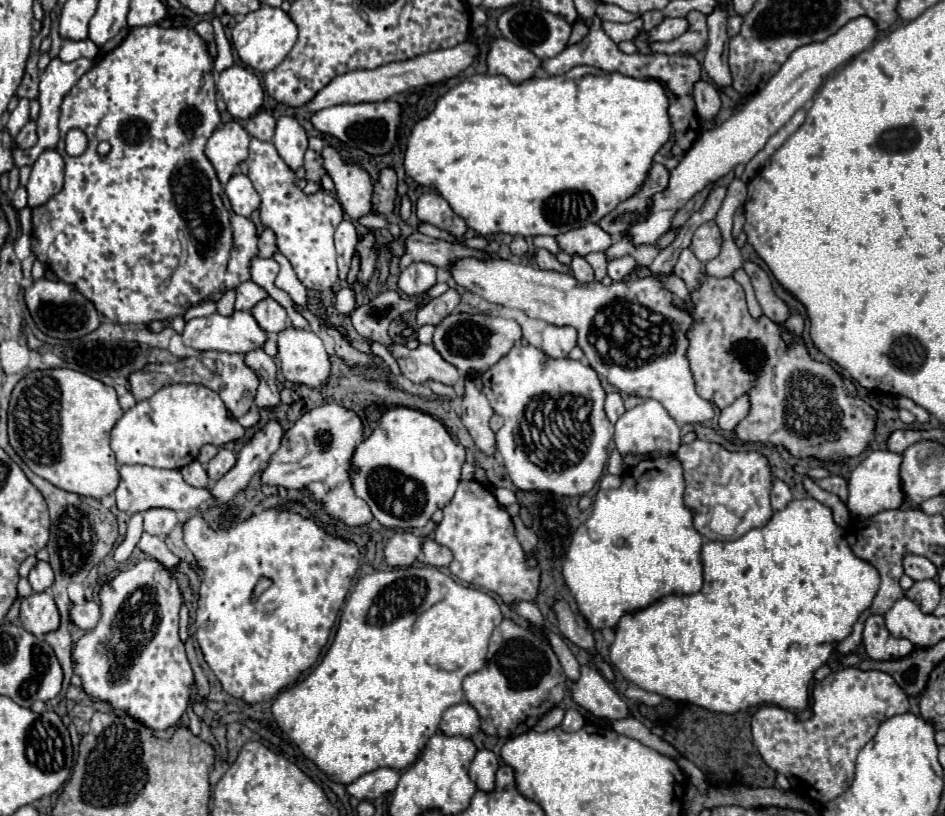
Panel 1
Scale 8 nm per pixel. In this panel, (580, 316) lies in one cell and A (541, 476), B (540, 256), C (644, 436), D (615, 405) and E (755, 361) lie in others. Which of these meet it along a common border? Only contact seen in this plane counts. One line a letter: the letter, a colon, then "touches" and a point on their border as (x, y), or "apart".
A: touches (595, 372)
B: touches (549, 269)
C: touches (666, 410)
D: touches (617, 391)
E: touches (688, 363)

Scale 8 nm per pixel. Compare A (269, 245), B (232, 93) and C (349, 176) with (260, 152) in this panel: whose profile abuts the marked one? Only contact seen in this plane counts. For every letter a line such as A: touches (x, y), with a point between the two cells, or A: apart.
A: touches (275, 237)
B: apart
C: touches (340, 204)

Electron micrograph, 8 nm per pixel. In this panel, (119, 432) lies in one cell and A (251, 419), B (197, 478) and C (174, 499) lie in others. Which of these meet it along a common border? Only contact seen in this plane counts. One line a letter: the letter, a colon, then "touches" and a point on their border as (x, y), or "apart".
A: touches (240, 423)
B: touches (187, 464)
C: touches (163, 468)

